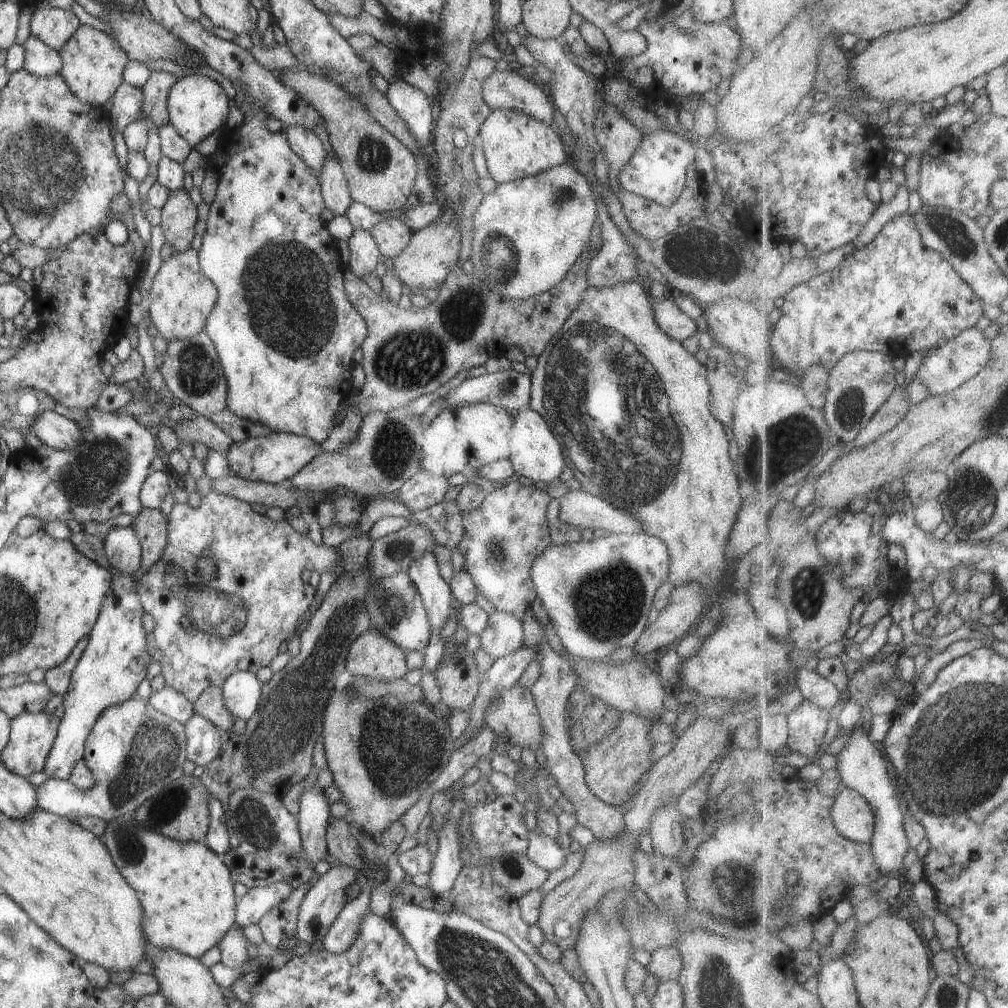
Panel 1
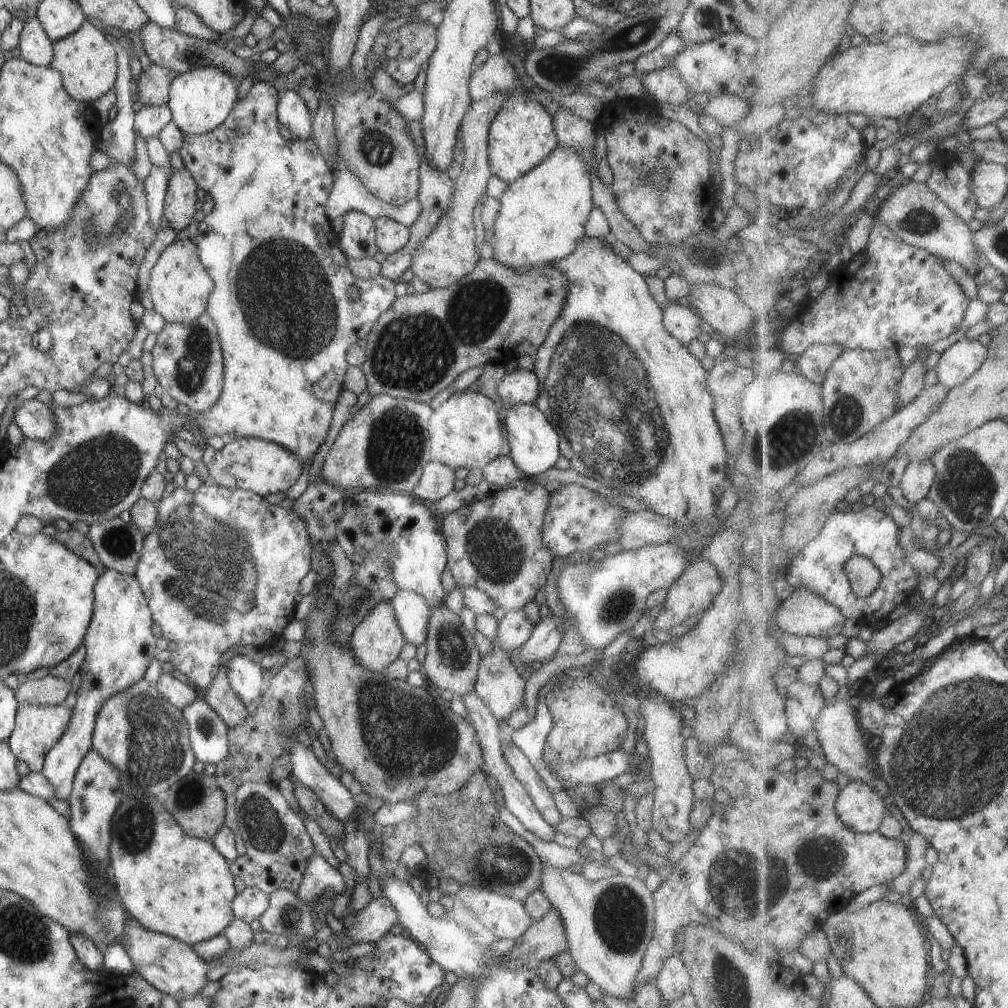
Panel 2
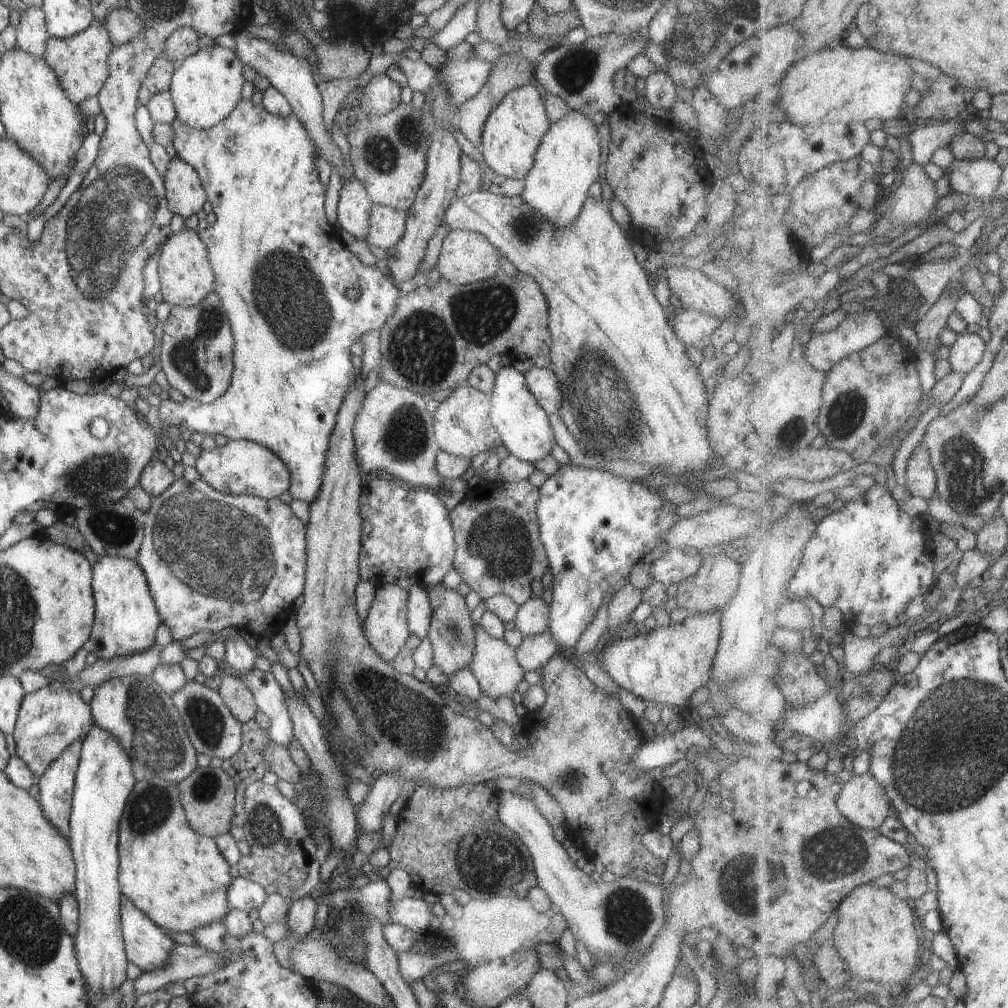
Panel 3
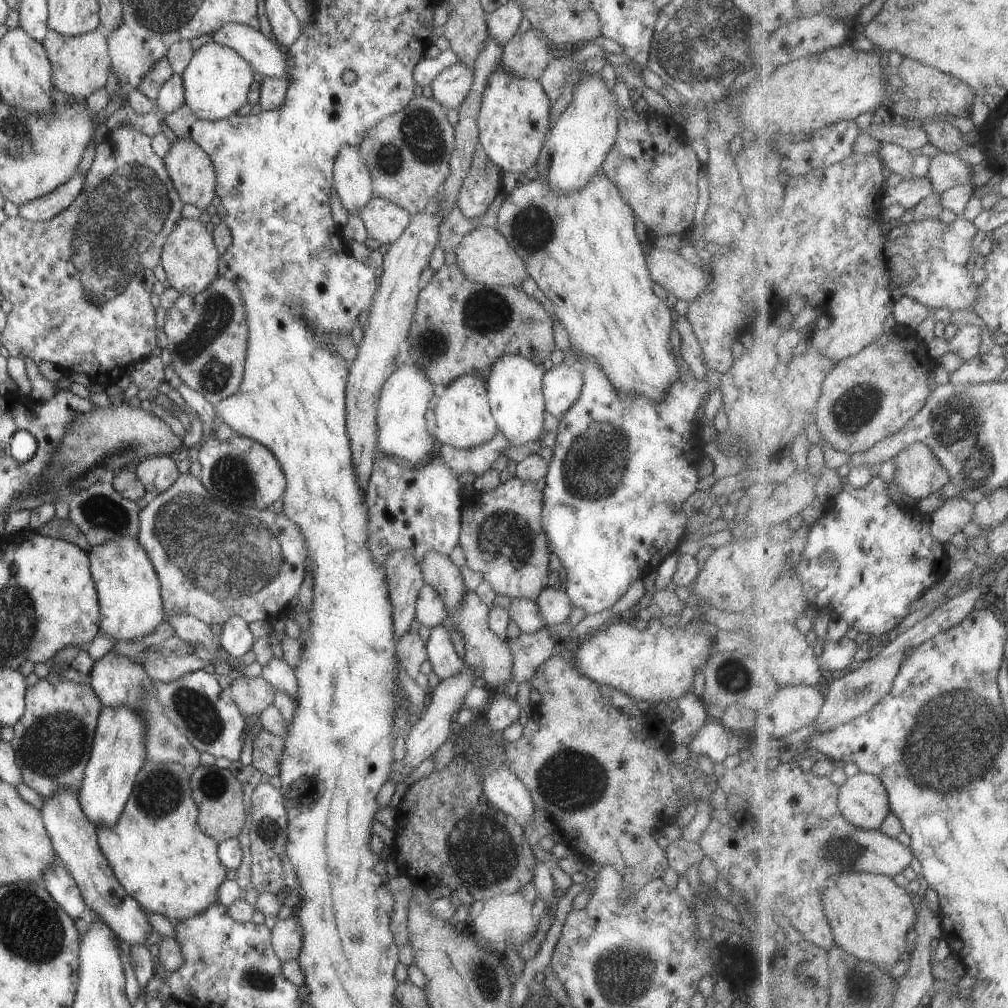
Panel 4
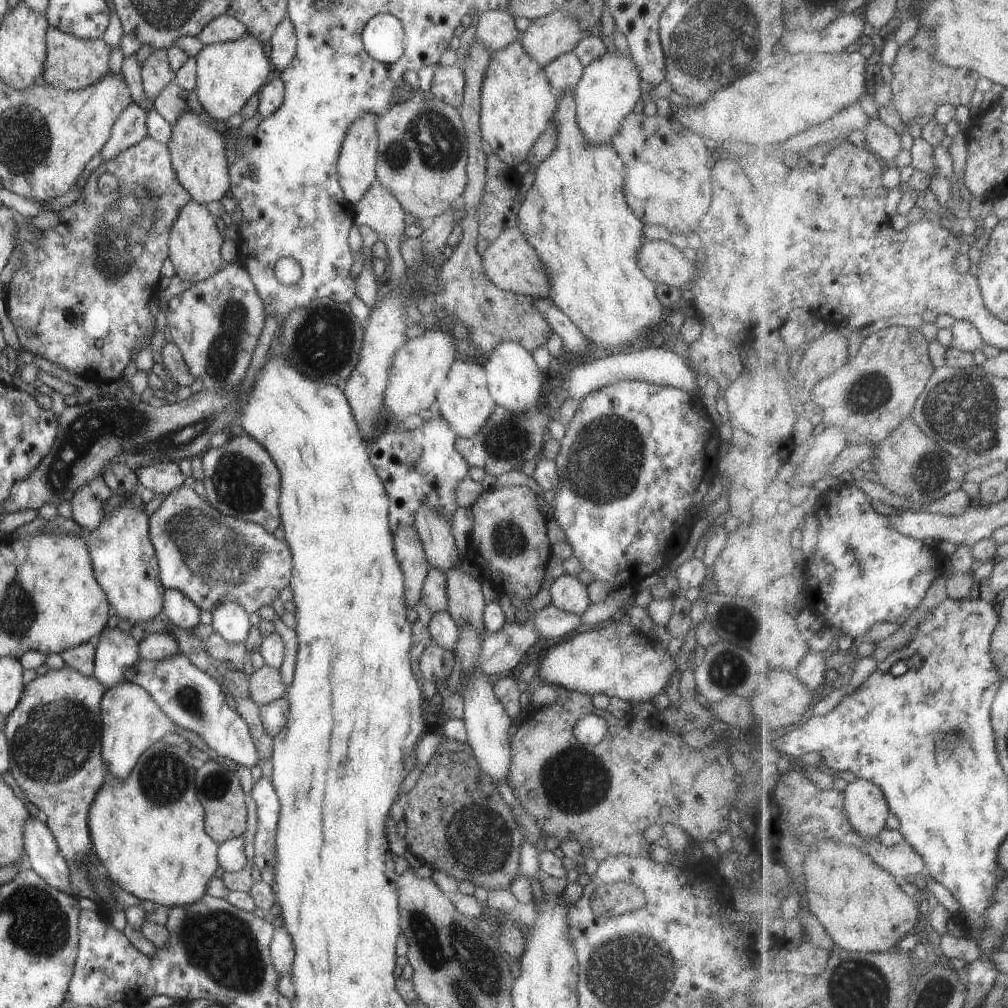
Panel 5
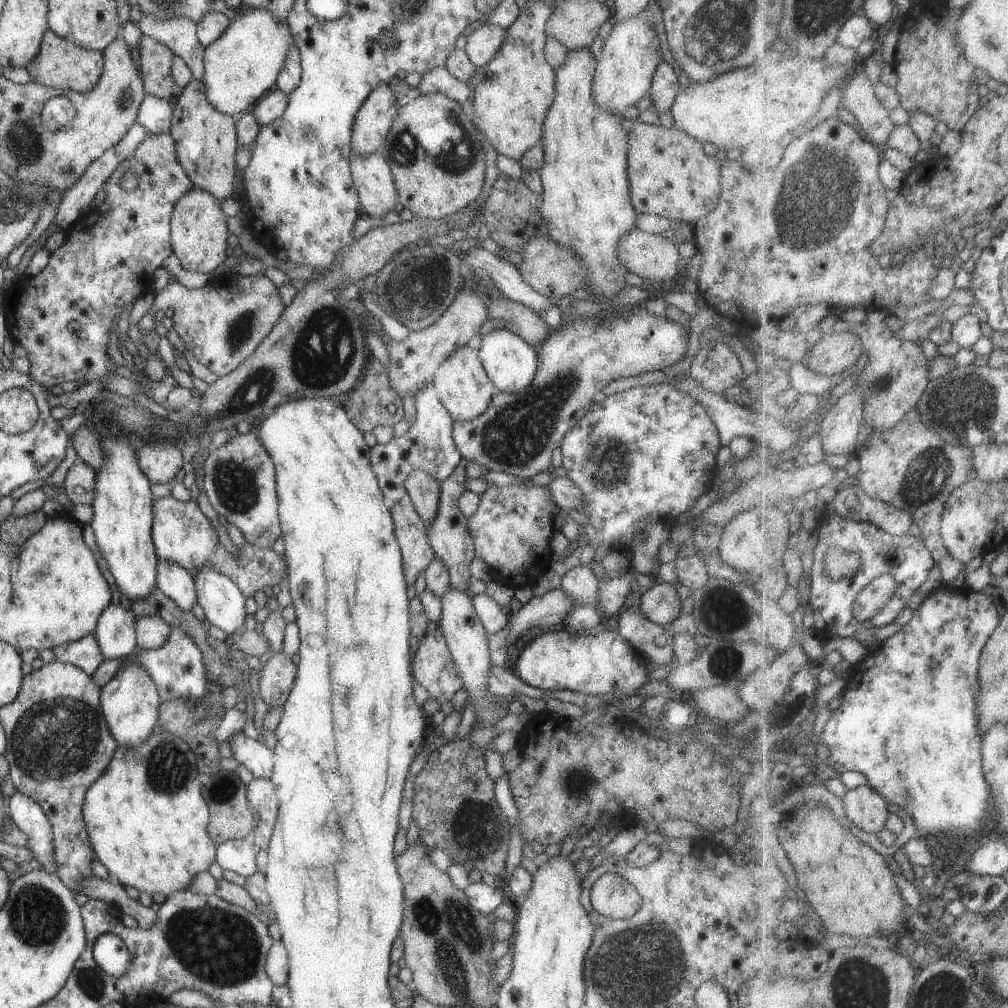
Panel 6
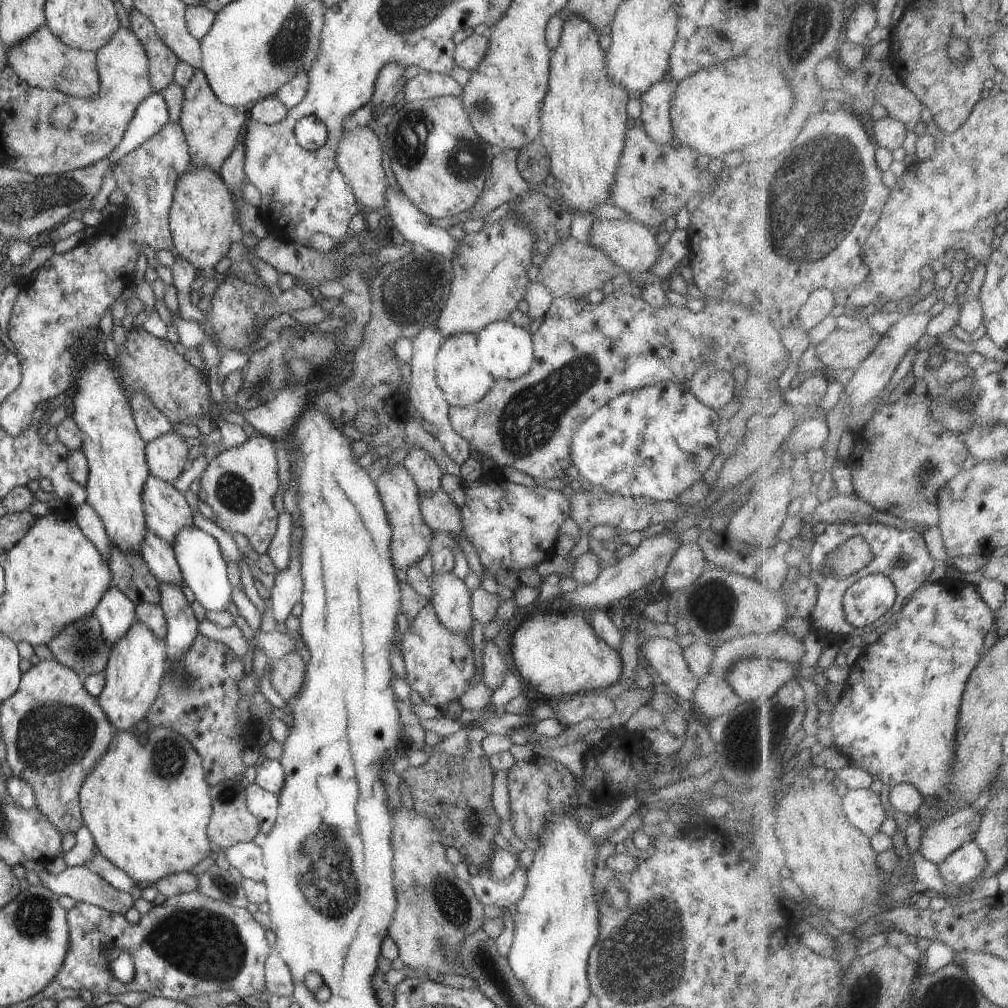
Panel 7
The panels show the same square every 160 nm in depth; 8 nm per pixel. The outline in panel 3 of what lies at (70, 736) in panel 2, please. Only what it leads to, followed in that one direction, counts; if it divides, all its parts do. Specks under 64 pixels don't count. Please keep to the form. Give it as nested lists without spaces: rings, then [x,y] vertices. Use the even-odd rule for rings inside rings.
[[[97,555],[97,560],[92,564],[91,588],[94,598],[94,619],[86,646],[89,652],[94,652],[97,659],[110,659],[147,650],[154,644],[154,634],[161,622],[153,597],[148,591],[145,575],[134,559],[117,555]],[[84,734],[77,740],[74,740],[61,754],[53,759],[53,762],[43,771],[43,774],[38,778],[39,806],[41,807],[44,817],[55,827],[55,830],[60,832],[60,835],[66,840],[68,844],[68,818],[70,815],[70,806],[72,799],[72,792],[75,782],[75,773],[77,770],[82,740]]]

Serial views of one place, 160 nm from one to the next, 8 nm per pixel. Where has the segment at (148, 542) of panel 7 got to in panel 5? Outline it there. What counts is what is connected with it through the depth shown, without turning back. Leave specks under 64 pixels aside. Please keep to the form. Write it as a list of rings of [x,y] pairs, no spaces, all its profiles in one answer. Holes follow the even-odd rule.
[[[164,589],[162,594],[161,616],[179,628],[194,628],[199,622],[198,606],[190,601],[182,592]]]

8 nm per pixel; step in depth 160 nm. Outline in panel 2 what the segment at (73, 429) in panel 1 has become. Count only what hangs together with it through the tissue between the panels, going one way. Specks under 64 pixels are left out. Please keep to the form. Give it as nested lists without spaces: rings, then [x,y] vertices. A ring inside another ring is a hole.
[[[25,400],[15,409],[12,420],[24,437],[47,442],[55,432],[55,420],[48,408],[37,400]]]

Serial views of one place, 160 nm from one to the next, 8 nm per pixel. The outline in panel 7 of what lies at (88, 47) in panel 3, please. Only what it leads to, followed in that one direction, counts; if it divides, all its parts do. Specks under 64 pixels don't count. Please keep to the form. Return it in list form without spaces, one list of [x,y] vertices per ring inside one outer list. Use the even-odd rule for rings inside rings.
[[[45,26],[36,28],[24,41],[6,50],[6,64],[29,86],[55,89],[80,99],[93,99],[98,94],[99,81],[95,51],[71,48],[55,38]]]

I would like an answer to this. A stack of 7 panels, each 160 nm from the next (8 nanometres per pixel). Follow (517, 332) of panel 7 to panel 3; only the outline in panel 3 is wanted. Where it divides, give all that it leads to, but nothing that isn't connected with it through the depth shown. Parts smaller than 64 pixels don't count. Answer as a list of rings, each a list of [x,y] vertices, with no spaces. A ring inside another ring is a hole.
[[[510,360],[504,361],[494,376],[494,390],[491,396],[489,418],[495,427],[501,444],[519,460],[533,463],[549,454],[555,444],[553,430],[549,425],[547,413],[537,404],[533,394],[527,388],[524,374],[515,370]]]

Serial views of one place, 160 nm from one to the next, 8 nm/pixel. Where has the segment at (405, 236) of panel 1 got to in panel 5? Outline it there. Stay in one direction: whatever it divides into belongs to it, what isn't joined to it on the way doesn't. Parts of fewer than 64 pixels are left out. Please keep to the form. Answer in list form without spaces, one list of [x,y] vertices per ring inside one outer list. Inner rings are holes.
[[[373,181],[365,190],[364,195],[352,205],[354,212],[353,222],[357,226],[365,224],[373,229],[378,238],[385,243],[385,251],[387,252],[387,273],[386,279],[390,281],[400,282],[405,274],[405,264],[400,253],[400,243],[403,239],[403,228],[407,225],[407,215],[399,206],[399,203],[393,198],[392,193],[384,188],[381,188],[380,182]]]

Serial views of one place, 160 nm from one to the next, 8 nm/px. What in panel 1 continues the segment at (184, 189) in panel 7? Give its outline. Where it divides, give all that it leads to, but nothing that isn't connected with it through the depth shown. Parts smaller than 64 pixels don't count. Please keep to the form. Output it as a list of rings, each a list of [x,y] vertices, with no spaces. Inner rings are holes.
[[[187,248],[160,262],[148,290],[150,319],[158,336],[165,340],[186,339],[204,328],[204,322],[217,296],[216,286],[201,272],[198,252]]]

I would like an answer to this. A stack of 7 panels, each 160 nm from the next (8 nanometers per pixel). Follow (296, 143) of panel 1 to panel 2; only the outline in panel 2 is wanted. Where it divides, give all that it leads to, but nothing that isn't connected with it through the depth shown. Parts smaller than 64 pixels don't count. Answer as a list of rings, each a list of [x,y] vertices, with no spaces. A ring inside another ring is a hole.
[[[278,91],[276,120],[296,137],[296,141],[305,142],[312,138],[312,118],[296,91]]]

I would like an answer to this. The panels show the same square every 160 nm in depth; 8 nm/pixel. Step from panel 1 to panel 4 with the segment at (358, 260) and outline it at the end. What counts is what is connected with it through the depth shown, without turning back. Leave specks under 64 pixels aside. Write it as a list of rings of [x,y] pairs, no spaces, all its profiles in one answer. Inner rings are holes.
[[[340,146],[332,166],[333,188],[347,213],[356,213],[373,195],[373,178],[358,146]]]

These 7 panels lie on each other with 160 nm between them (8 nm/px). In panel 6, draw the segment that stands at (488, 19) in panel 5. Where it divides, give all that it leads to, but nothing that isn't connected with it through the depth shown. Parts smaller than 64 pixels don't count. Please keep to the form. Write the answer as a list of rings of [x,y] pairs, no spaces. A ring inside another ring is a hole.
[[[482,25],[466,36],[464,52],[474,68],[483,66],[499,50],[505,29],[497,25]]]

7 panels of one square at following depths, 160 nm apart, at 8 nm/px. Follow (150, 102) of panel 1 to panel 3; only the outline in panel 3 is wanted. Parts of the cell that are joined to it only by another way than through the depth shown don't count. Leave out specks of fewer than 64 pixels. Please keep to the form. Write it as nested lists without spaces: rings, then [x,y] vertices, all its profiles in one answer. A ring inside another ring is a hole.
[[[159,55],[147,69],[142,78],[141,86],[136,98],[137,105],[145,105],[146,102],[156,93],[169,88],[171,75],[175,65],[168,61],[165,56]]]

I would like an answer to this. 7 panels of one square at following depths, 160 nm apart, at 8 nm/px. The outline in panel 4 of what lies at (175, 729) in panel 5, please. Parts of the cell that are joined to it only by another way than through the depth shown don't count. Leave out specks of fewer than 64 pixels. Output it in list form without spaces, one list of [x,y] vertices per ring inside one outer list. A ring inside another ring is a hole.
[[[127,705],[102,707],[99,711],[90,753],[87,759],[80,788],[78,803],[85,817],[97,827],[112,827],[131,792],[135,775],[146,760],[144,736],[146,720]]]

